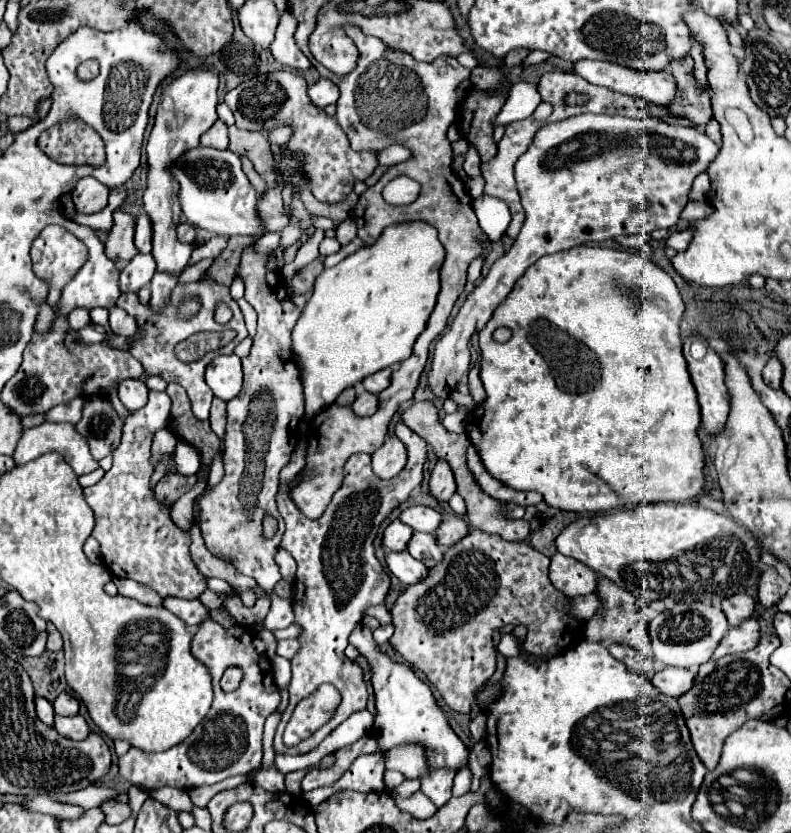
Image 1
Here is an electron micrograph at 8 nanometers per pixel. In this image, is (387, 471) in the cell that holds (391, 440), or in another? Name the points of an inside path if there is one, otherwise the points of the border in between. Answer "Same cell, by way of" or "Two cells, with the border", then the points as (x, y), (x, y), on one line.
Same cell, by way of (383, 468)

